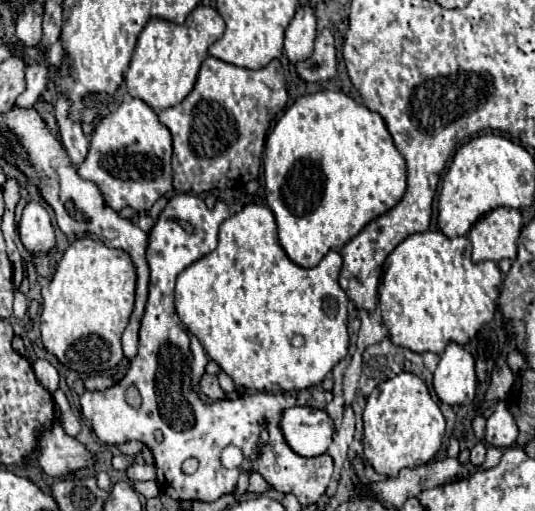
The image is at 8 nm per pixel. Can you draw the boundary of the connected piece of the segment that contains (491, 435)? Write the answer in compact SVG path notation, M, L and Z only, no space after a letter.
M499 401L493 415L487 419L487 429L485 429L485 441L491 447L511 447L517 439L517 425L505 405L505 401Z

